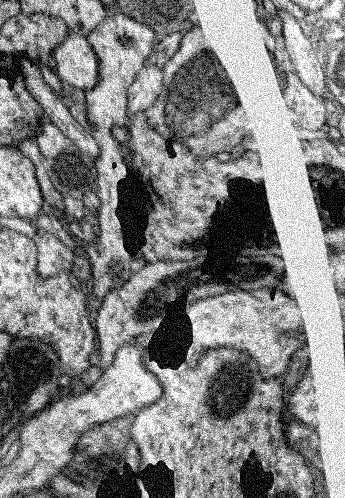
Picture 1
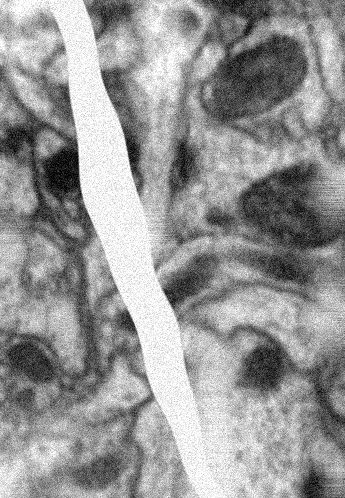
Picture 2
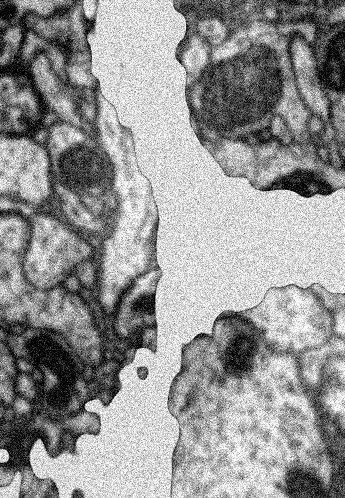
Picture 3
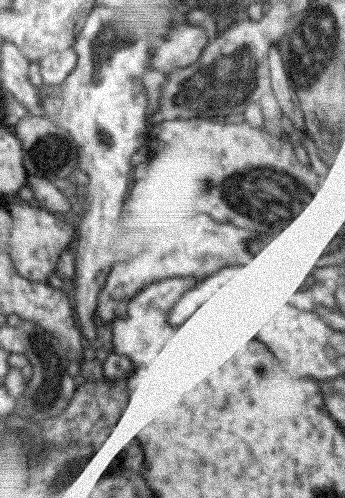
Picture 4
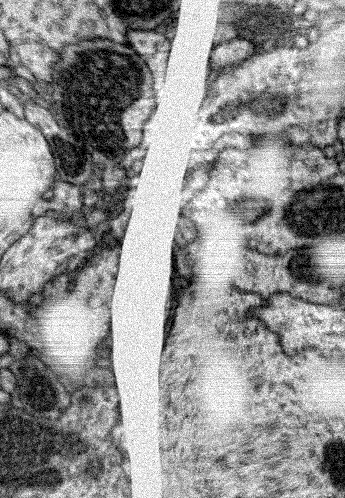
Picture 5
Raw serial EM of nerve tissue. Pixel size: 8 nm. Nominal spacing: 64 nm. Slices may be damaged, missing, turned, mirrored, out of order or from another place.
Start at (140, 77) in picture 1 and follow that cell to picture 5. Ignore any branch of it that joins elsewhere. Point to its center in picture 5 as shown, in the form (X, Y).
(227, 54)

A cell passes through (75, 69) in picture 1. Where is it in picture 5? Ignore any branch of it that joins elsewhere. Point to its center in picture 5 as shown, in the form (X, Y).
(36, 58)

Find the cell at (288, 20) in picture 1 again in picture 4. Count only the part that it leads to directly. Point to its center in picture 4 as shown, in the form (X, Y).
(287, 100)

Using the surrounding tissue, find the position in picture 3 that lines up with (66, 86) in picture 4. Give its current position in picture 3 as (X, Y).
(92, 91)

